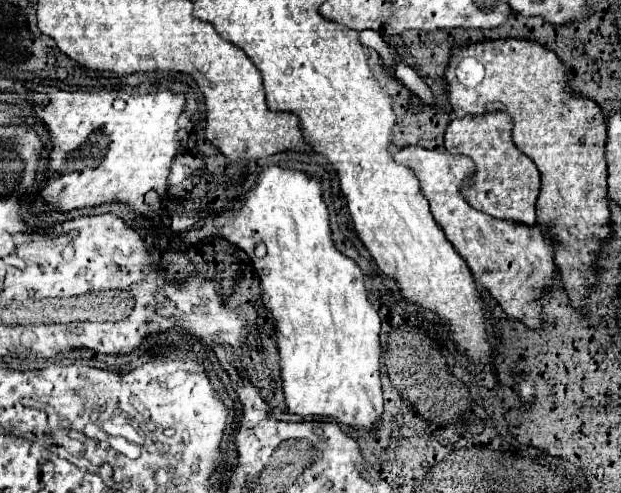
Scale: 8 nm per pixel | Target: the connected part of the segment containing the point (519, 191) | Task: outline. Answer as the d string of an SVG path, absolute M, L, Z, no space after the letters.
M496 111L482 117L466 115L454 119L444 137L444 147L448 153L466 155L476 163L476 175L472 183L462 189L466 201L478 211L484 211L498 219L514 219L526 225L536 223L536 199L540 193L540 173L530 157L526 157L512 141L514 121L510 115Z

